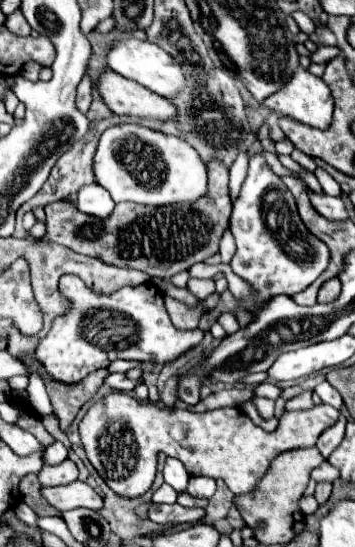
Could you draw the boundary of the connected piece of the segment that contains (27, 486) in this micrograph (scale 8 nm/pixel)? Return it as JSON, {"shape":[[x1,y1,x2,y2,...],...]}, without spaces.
{"shape":[[27,474,27,476,21,480,21,484,19,484,23,502,25,502,27,506,31,506,37,516,53,516,53,514,59,514,59,510,55,510,53,506,49,506,49,504,45,502,45,498,39,494,39,488,41,488,41,484,39,484,37,476,35,476,35,474]]}

